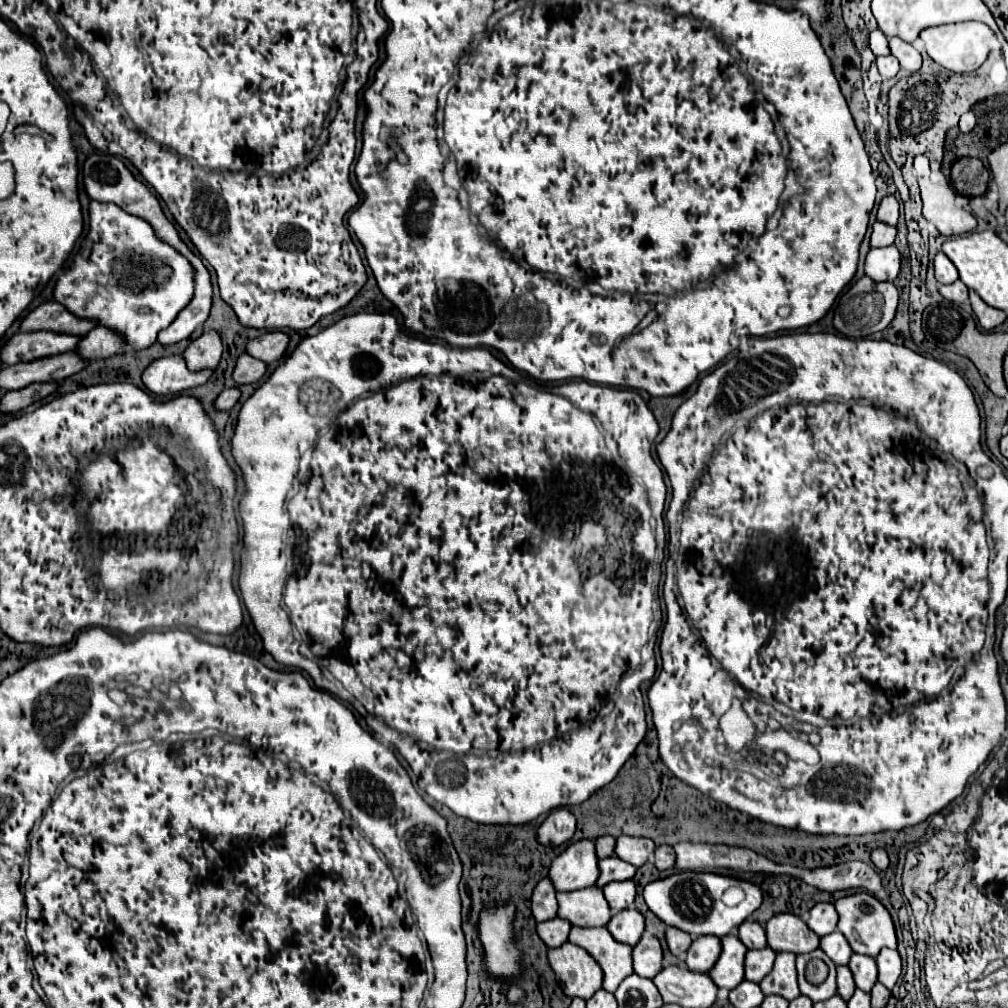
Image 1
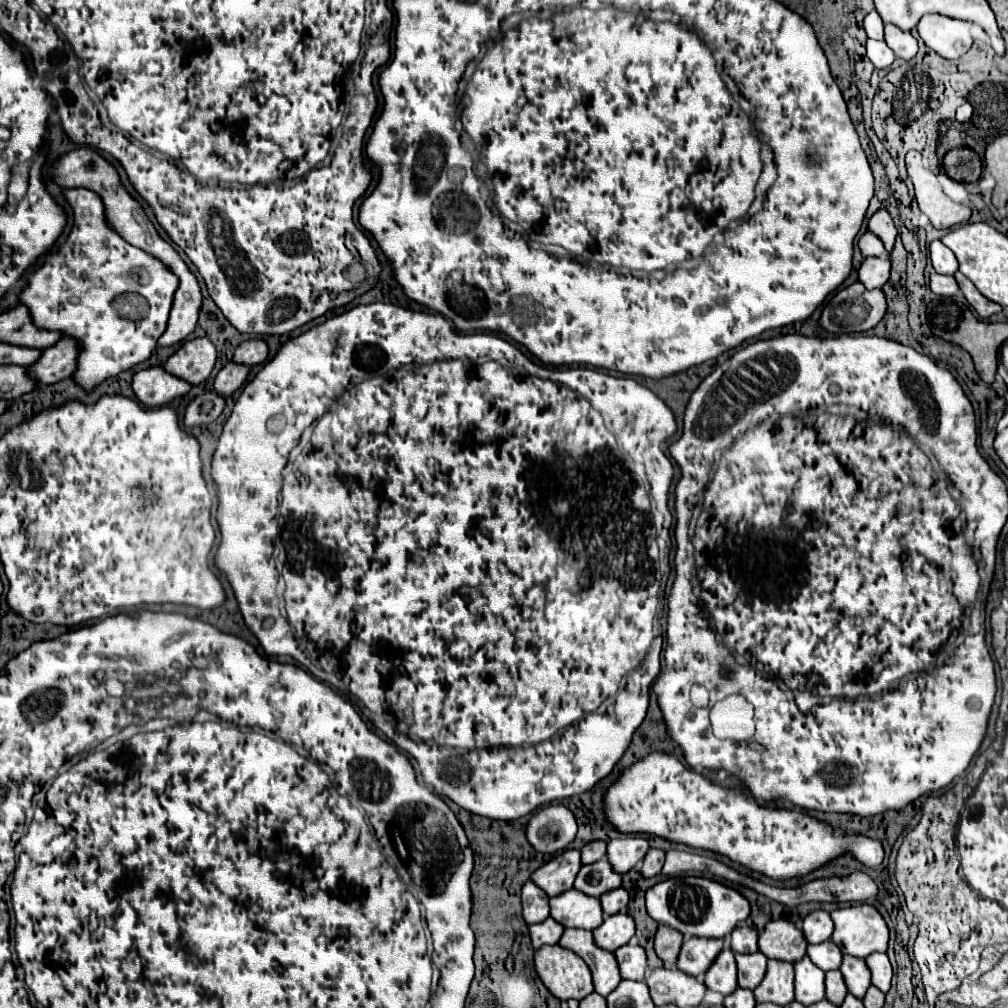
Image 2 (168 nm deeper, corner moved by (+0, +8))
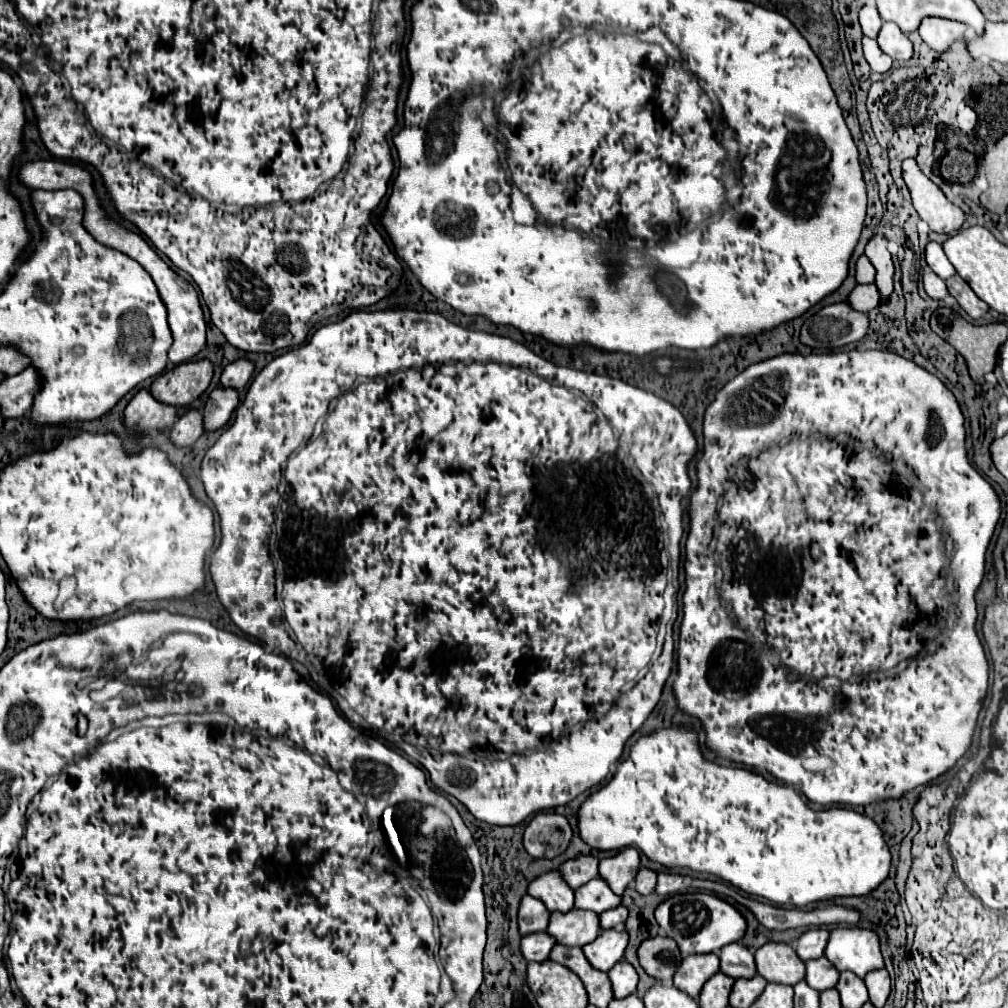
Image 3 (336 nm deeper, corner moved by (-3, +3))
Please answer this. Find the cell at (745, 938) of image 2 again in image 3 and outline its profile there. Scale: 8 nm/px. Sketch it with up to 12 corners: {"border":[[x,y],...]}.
{"border":[[740,943],[718,951],[720,973],[732,979],[756,975],[754,955]]}

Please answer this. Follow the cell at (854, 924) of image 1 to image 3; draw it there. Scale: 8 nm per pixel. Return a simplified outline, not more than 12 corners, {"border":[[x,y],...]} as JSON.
{"border":[[836,927],[824,957],[860,979],[884,967],[878,935]]}

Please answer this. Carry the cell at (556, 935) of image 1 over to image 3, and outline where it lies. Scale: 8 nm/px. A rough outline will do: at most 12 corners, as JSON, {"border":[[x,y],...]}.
{"border":[[548,933],[522,937],[522,955],[536,963],[546,961],[554,939]]}

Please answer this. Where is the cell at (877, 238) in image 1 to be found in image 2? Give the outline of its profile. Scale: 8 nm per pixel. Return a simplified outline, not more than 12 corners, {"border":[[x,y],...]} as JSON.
{"border":[[867,230],[859,238],[863,258],[885,256],[887,250],[875,234]]}

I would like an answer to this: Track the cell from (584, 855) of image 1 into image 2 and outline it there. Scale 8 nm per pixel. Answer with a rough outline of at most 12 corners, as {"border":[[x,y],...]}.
{"border":[[559,852],[531,880],[549,896],[573,888],[581,852]]}

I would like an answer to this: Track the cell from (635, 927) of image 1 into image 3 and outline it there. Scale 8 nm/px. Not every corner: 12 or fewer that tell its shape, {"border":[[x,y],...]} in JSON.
{"border":[[600,931],[582,951],[594,969],[608,973],[628,945],[626,931]]}

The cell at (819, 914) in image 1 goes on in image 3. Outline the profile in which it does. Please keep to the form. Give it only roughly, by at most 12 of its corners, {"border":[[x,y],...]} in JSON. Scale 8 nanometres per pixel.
{"border":[[810,929],[796,943],[802,961],[824,955],[826,929]]}

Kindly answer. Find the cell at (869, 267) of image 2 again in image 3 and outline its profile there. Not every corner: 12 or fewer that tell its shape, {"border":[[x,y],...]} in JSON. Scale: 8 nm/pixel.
{"border":[[874,283],[856,285],[848,297],[854,311],[868,313],[878,305]]}

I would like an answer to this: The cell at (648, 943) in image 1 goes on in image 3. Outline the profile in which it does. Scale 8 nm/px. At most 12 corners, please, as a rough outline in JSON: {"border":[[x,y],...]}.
{"border":[[626,959],[608,971],[614,999],[632,995],[638,973]]}

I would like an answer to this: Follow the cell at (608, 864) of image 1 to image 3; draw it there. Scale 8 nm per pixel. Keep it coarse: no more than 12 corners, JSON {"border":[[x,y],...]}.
{"border":[[596,877],[578,887],[574,907],[596,915],[620,905],[620,897]]}

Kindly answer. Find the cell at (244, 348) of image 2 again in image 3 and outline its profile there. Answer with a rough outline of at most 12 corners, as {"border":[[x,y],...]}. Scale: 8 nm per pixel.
{"border":[[238,359],[224,367],[220,387],[244,389],[254,365]]}

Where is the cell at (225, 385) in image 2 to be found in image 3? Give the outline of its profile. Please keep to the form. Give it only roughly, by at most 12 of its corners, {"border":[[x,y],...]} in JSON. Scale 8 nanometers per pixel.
{"border":[[216,387],[202,411],[204,431],[222,429],[238,391]]}

